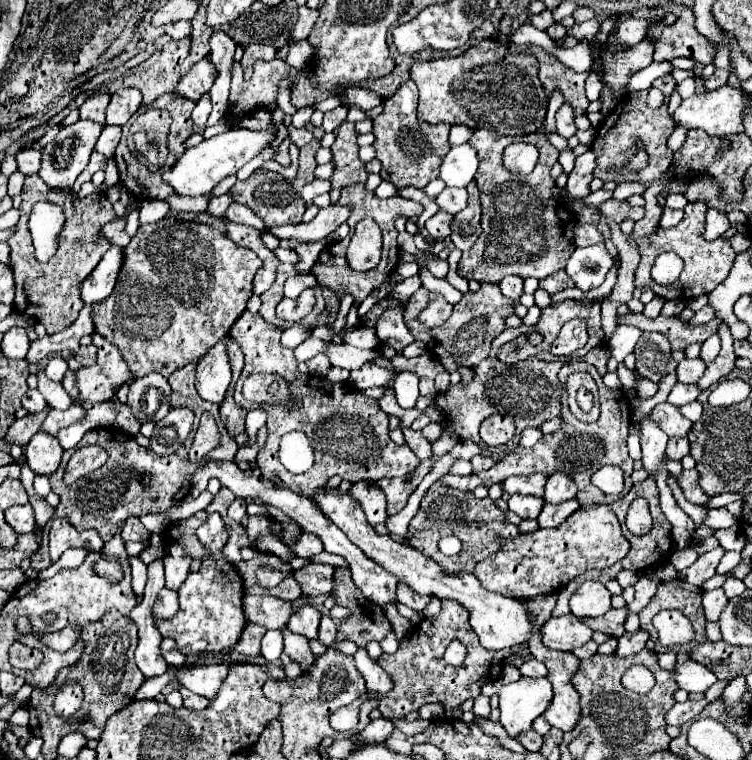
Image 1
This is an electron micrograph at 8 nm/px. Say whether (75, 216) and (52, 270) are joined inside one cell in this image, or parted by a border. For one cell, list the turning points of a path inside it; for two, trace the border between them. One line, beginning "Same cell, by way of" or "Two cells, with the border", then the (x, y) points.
Same cell, by way of (66, 246)

